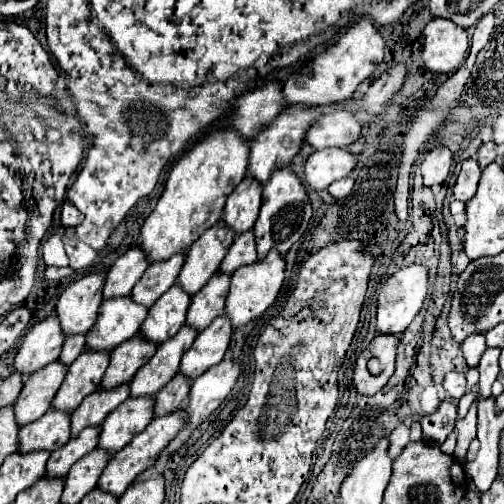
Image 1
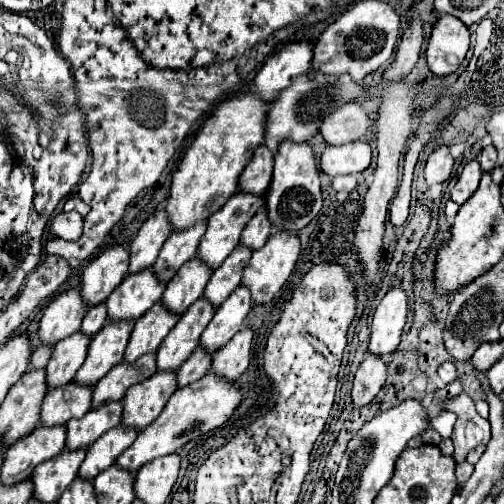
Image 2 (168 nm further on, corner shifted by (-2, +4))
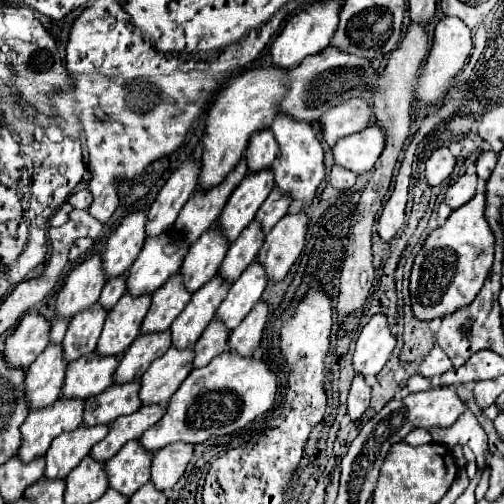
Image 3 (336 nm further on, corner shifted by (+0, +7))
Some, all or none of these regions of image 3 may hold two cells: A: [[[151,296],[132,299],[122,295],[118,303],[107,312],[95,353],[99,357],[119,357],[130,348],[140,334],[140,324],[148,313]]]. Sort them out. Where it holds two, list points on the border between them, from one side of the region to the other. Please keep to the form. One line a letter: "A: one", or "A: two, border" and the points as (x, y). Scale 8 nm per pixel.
A: one

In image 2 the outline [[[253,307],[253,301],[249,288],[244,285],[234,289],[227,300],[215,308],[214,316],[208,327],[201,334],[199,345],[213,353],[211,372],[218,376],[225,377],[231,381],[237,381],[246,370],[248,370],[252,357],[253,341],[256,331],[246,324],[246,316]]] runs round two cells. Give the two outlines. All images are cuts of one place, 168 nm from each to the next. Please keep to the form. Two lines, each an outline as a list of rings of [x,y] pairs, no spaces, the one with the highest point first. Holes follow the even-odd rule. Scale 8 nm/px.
[[[244,285],[234,289],[227,300],[215,308],[214,316],[201,334],[199,345],[209,353],[225,346],[242,327],[246,325],[246,316],[253,307],[249,288]]]
[[[242,327],[225,346],[213,352],[211,372],[231,381],[239,380],[251,362],[255,335],[253,327]]]

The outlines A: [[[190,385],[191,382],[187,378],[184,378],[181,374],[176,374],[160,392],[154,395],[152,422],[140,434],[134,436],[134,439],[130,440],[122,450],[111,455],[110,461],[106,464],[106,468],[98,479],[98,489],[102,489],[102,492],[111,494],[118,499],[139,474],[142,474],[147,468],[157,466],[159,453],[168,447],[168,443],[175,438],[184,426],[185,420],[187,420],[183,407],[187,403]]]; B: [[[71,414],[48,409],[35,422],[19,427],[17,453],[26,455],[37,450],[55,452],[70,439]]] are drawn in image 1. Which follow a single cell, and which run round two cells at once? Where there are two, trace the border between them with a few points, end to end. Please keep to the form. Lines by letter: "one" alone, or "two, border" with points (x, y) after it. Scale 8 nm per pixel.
A: two, border (182, 409), (167, 414), (153, 419)
B: one

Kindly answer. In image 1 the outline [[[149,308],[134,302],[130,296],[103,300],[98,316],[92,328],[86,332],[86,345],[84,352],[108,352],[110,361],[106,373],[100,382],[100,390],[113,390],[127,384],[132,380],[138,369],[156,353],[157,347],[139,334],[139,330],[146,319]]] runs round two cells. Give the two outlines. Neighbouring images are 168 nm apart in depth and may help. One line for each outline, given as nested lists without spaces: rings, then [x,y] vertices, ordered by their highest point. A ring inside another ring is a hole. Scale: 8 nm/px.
[[[130,296],[103,300],[94,325],[86,332],[86,345],[83,351],[111,353],[114,348],[125,343],[126,340],[132,339],[132,337],[139,333],[143,320],[146,319],[146,315],[148,314],[148,310],[149,308],[146,308],[146,306],[141,306],[134,302]]]
[[[138,333],[130,340],[120,344],[110,353],[106,373],[100,382],[100,390],[113,390],[132,380],[138,369],[156,353],[157,347],[144,340]]]

